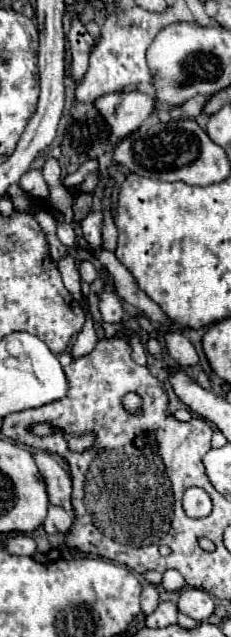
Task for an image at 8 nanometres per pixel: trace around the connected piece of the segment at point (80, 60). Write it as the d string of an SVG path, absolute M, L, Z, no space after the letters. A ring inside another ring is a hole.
M78 16L72 18L68 42L70 42L70 52L72 52L72 78L76 82L84 76L84 72L88 68L88 52L90 52L90 46L94 44L92 36L86 32L86 28L78 20Z

